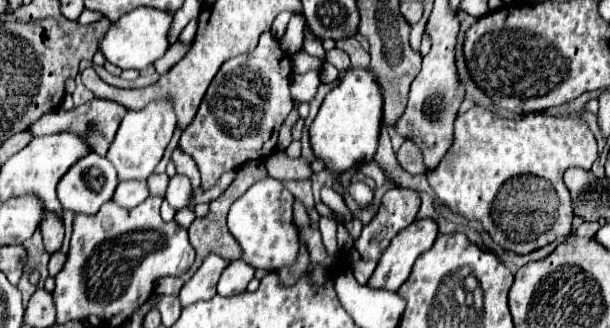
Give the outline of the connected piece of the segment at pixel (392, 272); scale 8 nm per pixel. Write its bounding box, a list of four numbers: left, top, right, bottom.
[368,220,438,292]

